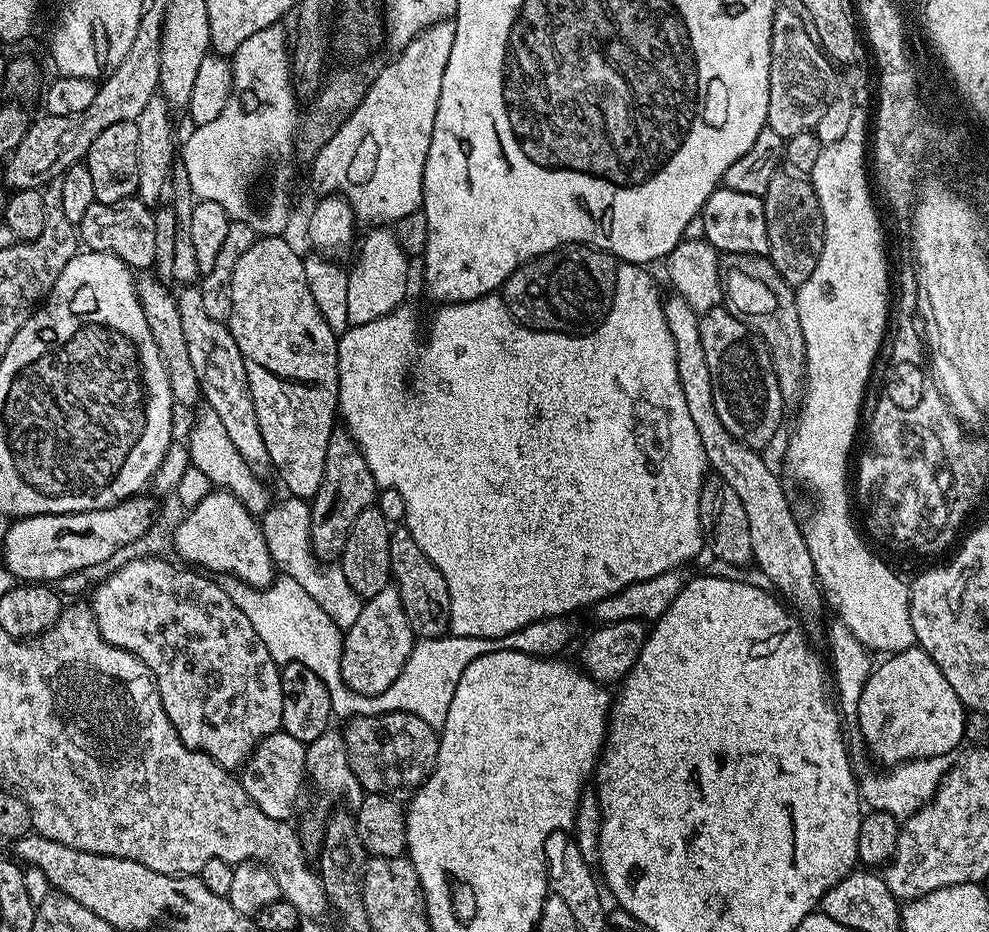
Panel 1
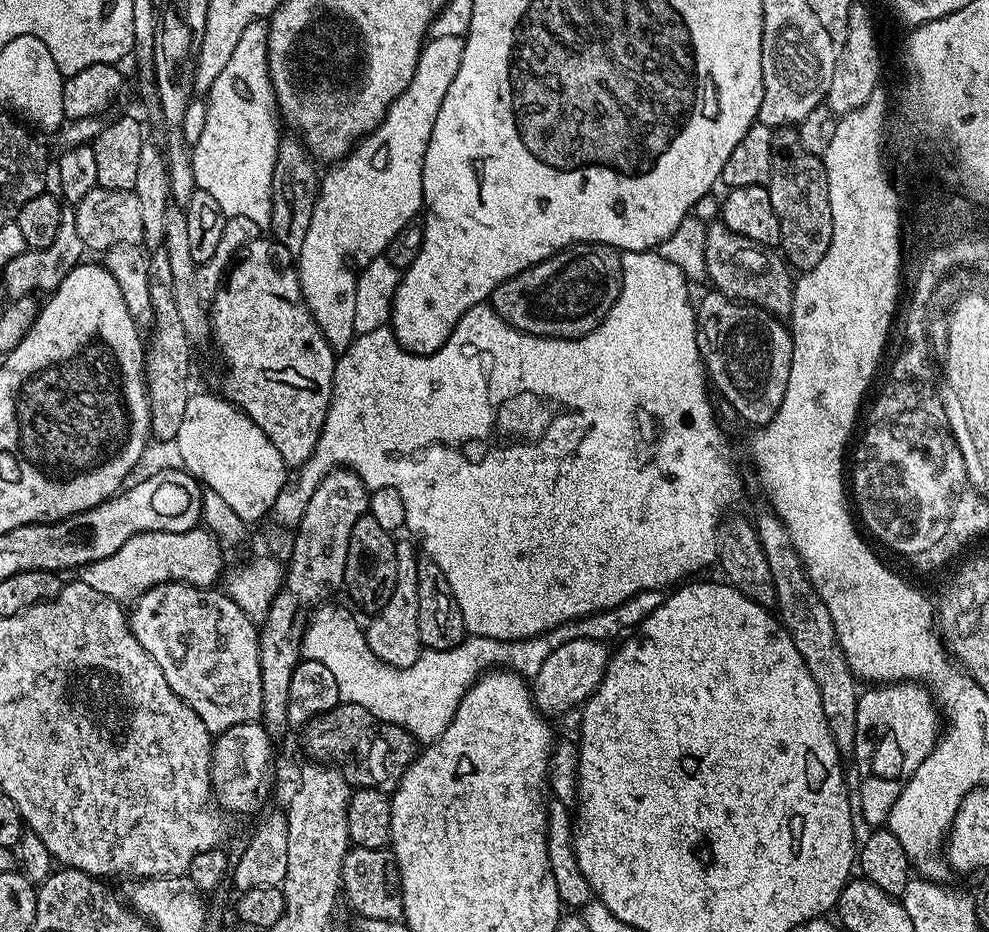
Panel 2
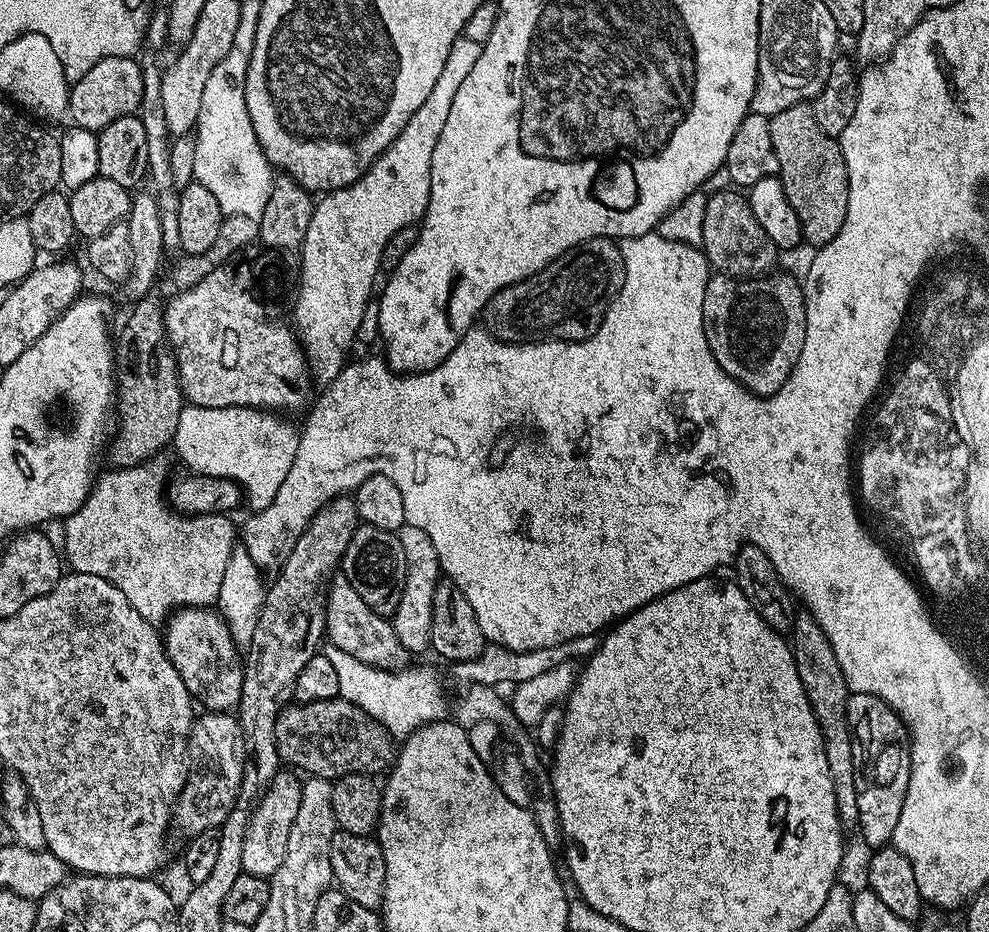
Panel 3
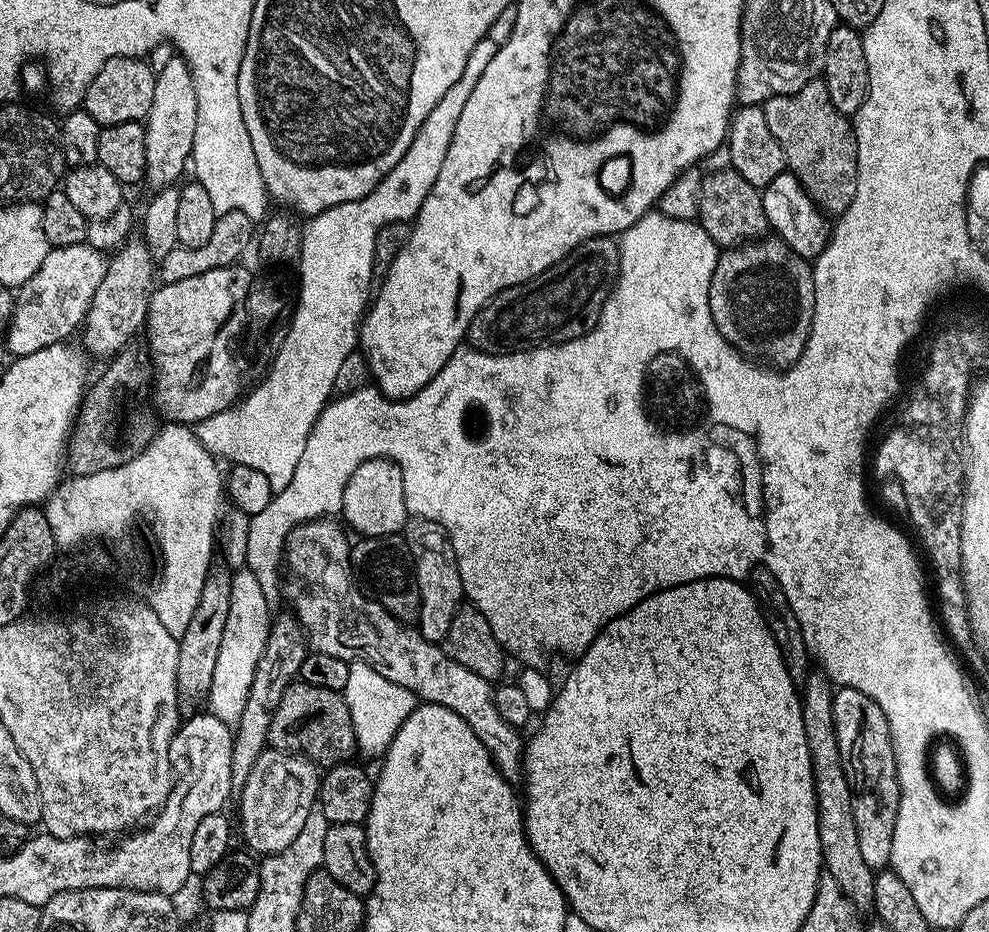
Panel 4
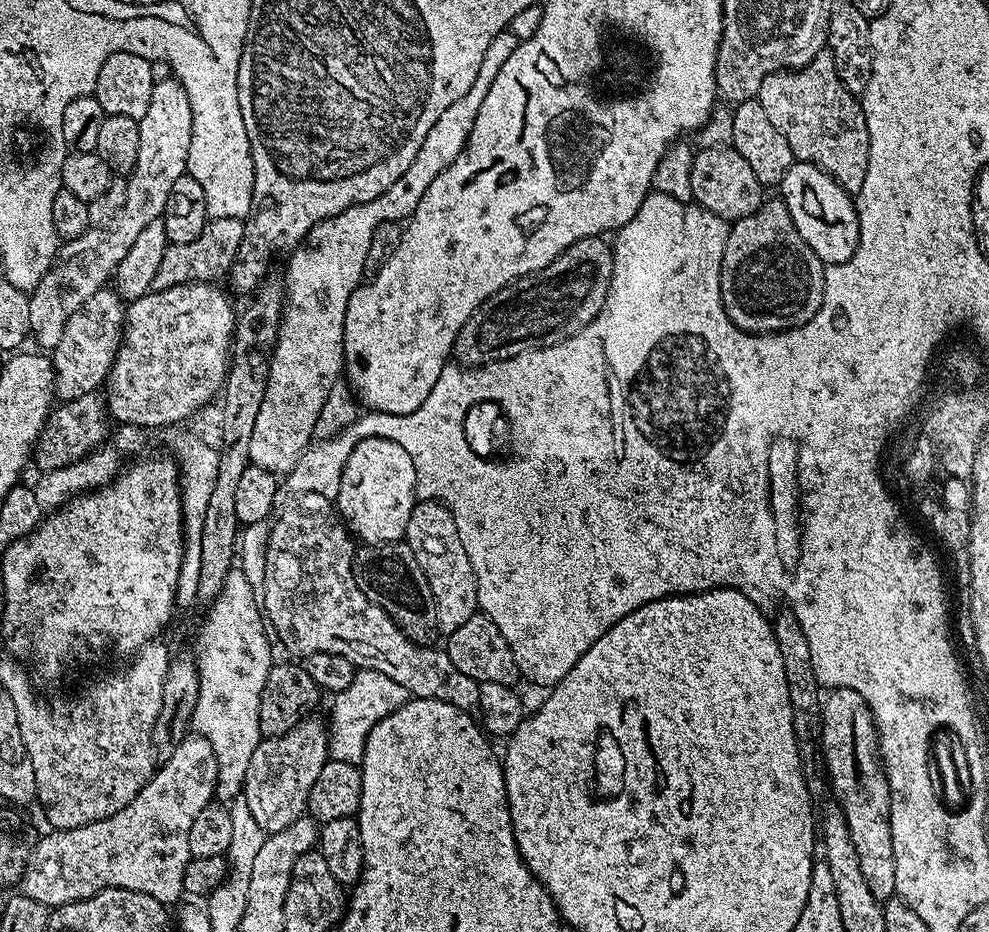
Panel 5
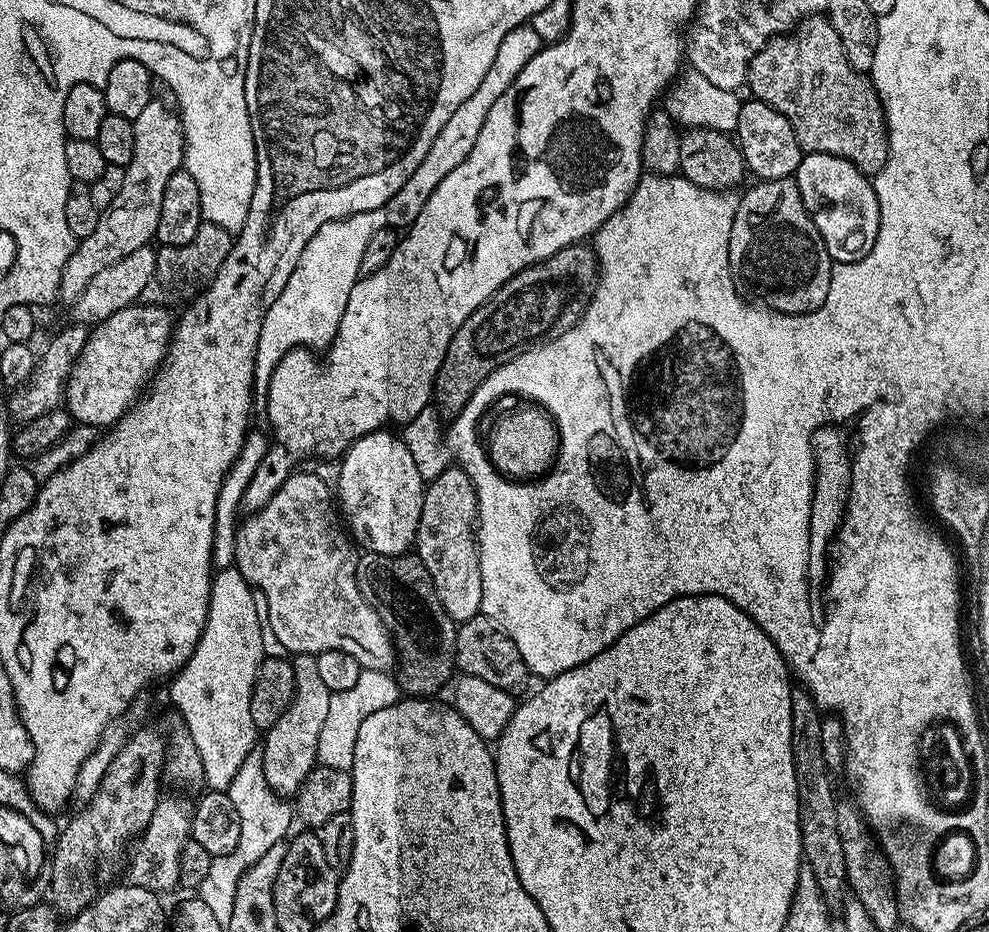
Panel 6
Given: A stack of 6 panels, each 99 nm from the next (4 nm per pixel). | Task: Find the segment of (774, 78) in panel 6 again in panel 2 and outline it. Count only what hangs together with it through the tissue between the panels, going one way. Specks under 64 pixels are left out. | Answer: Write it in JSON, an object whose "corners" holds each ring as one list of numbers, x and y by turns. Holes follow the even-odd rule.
{"corners":[[795,127,781,128,775,133,772,173,766,187,774,214,778,214,779,251,793,269,800,268,801,273,809,272,818,266,818,262,822,262,826,250,830,250,834,222,830,214,828,171,824,169,824,161,804,147]]}

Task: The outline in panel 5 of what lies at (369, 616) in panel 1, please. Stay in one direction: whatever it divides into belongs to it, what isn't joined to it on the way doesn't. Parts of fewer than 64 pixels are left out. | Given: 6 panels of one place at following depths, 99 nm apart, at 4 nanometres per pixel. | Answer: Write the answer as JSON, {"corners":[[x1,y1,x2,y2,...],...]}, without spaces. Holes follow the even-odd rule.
{"corners":[[420,500,410,514,410,522,404,531,404,540,414,550,422,574,426,574,430,594,436,607,436,626,441,633,458,630,478,612,478,586,474,566,466,558,466,549,462,547,462,538,458,538,458,526,454,514,439,500]]}

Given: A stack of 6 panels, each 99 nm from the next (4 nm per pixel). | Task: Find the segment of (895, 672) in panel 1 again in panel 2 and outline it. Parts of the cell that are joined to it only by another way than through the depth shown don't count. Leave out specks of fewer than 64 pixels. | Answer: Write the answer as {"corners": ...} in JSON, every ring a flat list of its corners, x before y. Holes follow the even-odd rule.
{"corners":[[884,682,872,686,869,692,860,692,858,702,858,726,851,755,856,756,856,772,860,775,860,800,858,796,858,816,865,820,869,829,875,830,887,825,890,810,898,802,898,794,908,785,908,779,926,762,942,735,942,716,933,693,920,682]]}

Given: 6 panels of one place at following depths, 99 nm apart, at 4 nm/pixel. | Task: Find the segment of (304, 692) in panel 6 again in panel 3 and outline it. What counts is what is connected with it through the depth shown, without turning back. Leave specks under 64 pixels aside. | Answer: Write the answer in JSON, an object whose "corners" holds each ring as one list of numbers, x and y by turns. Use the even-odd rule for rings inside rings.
{"corners":[[287,771,277,772,270,786,260,796,256,809,252,812,250,826,246,826,246,842,242,845,242,866,249,876,271,878,282,866,282,858,286,858,286,842,290,842,290,826,294,826,294,818,298,815,298,802,302,800,301,781,287,776]]}

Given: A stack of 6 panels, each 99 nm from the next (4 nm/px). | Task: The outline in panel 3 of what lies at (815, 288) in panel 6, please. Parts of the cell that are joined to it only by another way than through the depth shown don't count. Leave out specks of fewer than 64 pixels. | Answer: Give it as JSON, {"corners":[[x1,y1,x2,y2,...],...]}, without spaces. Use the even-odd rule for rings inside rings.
{"corners":[[780,271,755,278,712,274,708,277,708,285,704,291,702,318,710,350,718,366,722,366,722,370,726,370,726,374,730,374,732,380,738,381,755,396,772,396,786,383,806,342,804,289,797,277,795,280,794,277]]}

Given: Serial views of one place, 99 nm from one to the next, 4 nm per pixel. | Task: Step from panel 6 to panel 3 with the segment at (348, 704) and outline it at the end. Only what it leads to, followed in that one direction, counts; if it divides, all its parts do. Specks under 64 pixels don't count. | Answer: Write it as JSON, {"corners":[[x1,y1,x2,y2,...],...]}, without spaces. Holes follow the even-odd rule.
{"corners":[[330,642,325,643,322,655,330,658,338,674,340,696,358,706,374,722,388,732,393,741,403,742,413,736,423,724,436,724,444,715,449,715,450,700,444,697,436,676,428,668,409,666,399,670,375,668,366,662,358,662,346,650,338,650]]}

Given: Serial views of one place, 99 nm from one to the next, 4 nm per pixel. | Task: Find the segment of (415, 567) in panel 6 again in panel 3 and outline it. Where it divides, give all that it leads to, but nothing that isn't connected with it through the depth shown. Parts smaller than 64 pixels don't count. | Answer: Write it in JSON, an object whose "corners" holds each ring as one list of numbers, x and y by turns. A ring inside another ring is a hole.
{"corners":[[361,523,344,551,342,575,370,610,385,618,392,617,398,610,398,602,402,602,402,590,406,586,406,550,402,550,399,535]]}

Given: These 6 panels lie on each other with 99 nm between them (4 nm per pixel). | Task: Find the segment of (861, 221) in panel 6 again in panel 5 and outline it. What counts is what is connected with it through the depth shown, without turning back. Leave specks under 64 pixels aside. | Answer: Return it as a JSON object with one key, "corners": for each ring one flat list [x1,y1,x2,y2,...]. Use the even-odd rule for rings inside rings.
{"corners":[[796,160,786,170,778,185,779,199,783,200,798,234,818,254,825,266,846,262,860,244,860,215,856,212,853,193,847,192,826,170,810,162]]}

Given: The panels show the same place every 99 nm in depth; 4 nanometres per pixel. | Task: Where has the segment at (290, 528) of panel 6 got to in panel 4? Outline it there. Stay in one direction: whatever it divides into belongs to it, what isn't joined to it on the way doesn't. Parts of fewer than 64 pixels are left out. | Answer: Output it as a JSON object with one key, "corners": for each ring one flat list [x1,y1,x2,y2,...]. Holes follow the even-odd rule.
{"corners":[[323,518,306,521,289,530,288,540,284,544,283,563,286,571,282,576,282,596,297,622,304,627,304,635,311,651,322,654,334,654,334,658,342,658,349,662,359,662,378,670,382,678,390,678,390,682,398,682,398,686,406,686,423,703,441,704,446,710,458,714,478,734,482,746,492,755,492,763,500,770,501,776,509,784,516,786,522,780,522,761,524,759,525,741,520,740,521,733,498,714,498,706,492,701,493,685,486,678,474,674,474,670,466,670,458,662,454,662,444,652,440,644,432,644,422,638,419,631,412,632,407,623,401,622,386,611,376,600,369,600,360,591,353,575,350,563,350,540,344,537,345,529,335,519]]}

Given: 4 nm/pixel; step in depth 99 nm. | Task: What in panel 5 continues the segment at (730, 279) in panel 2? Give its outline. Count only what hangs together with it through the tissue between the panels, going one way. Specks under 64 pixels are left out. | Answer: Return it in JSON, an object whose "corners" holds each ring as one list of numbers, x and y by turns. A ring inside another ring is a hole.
{"corners":[[731,146,700,148,693,155,690,166,690,190,695,203,729,222,754,214,754,210,761,208,766,199,765,185,758,182,758,177,754,170,750,170,746,158,742,158,742,154,738,154]]}

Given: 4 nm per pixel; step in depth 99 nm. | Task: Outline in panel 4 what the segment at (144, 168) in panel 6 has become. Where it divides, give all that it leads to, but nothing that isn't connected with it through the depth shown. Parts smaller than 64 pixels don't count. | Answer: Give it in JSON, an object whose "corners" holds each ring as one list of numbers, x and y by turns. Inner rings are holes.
{"corners":[[176,54,173,60,167,63,167,67,161,73,156,74,154,102,150,102,150,110,143,121,143,126,146,134,144,180,152,190,169,187,181,179,179,176,184,170,184,164,186,168,189,163,194,146,194,126,198,126,198,98,194,98,194,78,190,74,190,66,179,54],[86,242,61,248,49,247,42,266,26,283,19,285,15,293,12,320,6,329,8,348,13,357,34,354,34,350,46,350,46,346,65,343,72,331,84,323,90,298,102,278,106,278,109,257]]}

